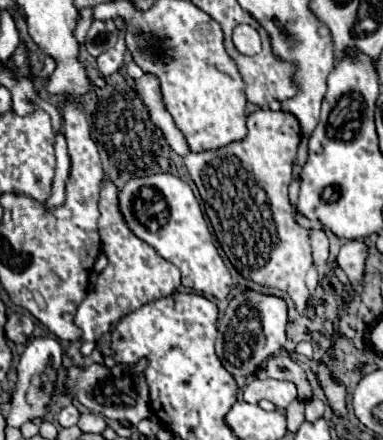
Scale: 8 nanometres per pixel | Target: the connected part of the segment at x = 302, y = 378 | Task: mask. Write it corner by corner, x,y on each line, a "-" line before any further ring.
271,356
265,366
257,372
259,378
277,378
277,380
289,380
293,384
297,384
299,390
299,398
307,400
313,396
311,386
307,382
305,372
287,356

